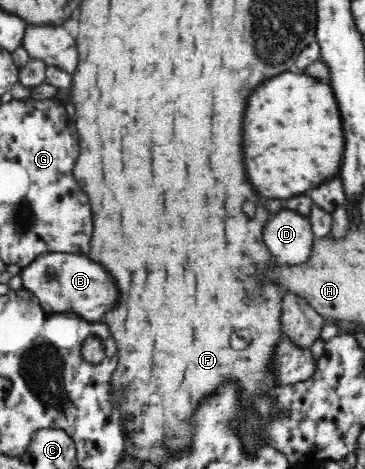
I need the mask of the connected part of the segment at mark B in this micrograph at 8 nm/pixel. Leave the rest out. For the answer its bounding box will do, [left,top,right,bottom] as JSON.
[20,253,118,322]

